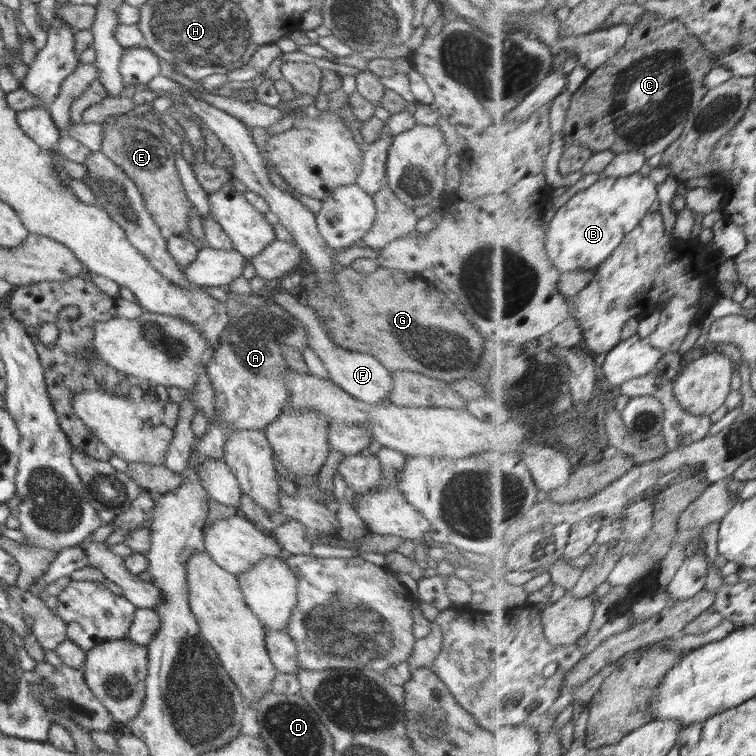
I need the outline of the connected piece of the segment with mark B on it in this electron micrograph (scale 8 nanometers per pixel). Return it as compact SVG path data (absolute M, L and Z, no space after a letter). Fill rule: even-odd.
M644 174L601 178L560 207L551 221L547 242L551 262L562 273L596 270L645 221L656 200L658 183Z

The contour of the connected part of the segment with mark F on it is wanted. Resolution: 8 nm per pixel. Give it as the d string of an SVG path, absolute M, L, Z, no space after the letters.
M280 289L278 293L272 294L270 300L278 304L278 306L282 306L282 308L286 309L286 312L292 314L294 318L298 318L304 324L304 328L308 330L306 331L308 347L323 362L332 382L361 402L372 405L387 402L392 390L392 376L389 370L374 355L359 353L358 351L348 350L340 346L337 347L323 331L318 315L316 315L312 308L304 306L298 301L296 292L287 292Z

